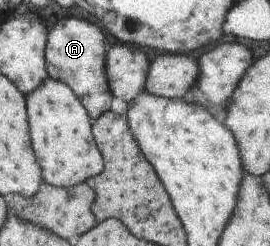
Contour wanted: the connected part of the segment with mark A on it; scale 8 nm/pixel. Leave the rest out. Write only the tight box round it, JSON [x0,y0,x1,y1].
[45,16,113,121]

